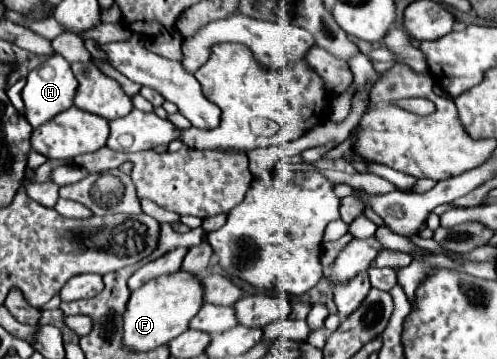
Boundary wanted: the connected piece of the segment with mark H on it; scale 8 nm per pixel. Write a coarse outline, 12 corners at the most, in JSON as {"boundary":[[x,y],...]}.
{"boundary":[[52,55],[22,91],[34,129],[74,105],[78,81]]}

